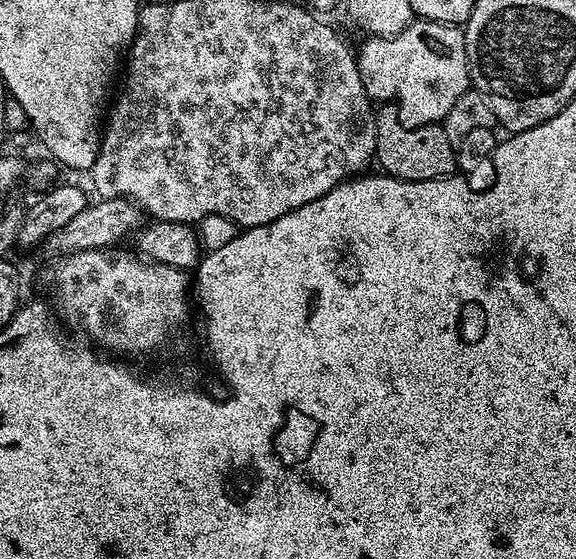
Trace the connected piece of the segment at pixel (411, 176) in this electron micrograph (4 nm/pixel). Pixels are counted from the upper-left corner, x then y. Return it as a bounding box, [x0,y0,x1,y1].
[375,104,458,182]

